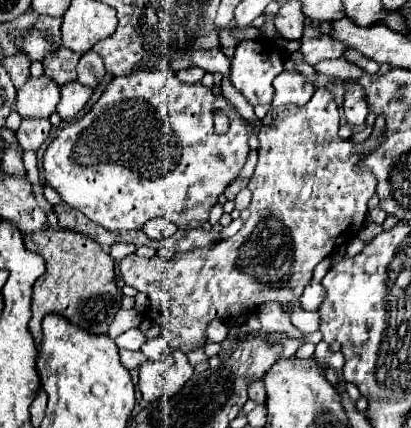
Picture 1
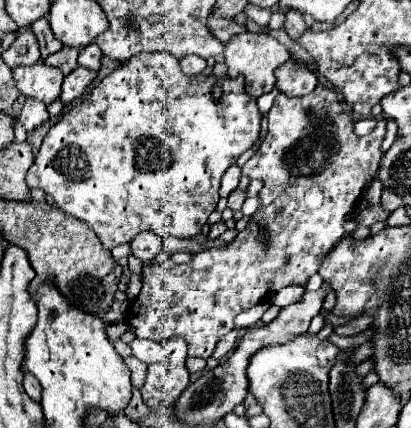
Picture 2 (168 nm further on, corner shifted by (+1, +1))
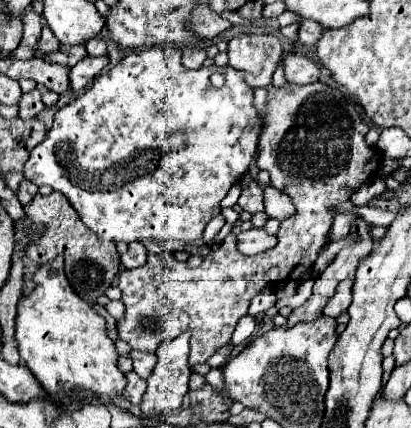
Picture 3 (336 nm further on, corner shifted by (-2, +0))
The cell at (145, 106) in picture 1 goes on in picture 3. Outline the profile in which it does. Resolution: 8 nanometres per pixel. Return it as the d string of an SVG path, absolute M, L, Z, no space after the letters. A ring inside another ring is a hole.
M176 45L144 49L142 53L132 53L132 55L124 57L106 75L100 75L82 97L68 103L66 107L62 107L56 113L54 123L52 123L50 131L46 133L46 139L32 149L30 159L24 167L24 177L36 185L50 185L54 191L64 193L64 197L70 201L70 205L80 213L82 223L104 241L132 243L132 241L144 241L144 239L162 239L162 241L190 243L190 241L200 239L206 223L220 213L220 201L226 197L228 189L236 181L240 181L240 177L246 173L250 159L258 147L258 137L262 131L262 121L258 121L258 125L256 125L256 109L252 105L252 87L246 85L244 73L236 71L232 67L216 67L216 65L214 65L214 71L212 71L212 67L202 67L198 71L186 69L182 65L182 51ZM214 71L220 71L226 77L226 83L220 89L210 85L210 75Z

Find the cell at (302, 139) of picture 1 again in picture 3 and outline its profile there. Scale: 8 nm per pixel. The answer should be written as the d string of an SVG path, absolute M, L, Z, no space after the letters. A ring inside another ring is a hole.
M286 83L284 87L268 89L266 101L266 117L260 135L260 155L258 155L258 169L266 169L270 173L272 185L278 191L284 191L294 207L296 213L288 219L280 221L278 229L278 243L276 247L258 253L258 255L242 255L236 249L236 237L228 235L222 245L208 253L198 269L190 269L186 263L174 259L170 251L160 255L148 255L146 265L136 269L126 269L118 277L118 287L122 289L122 301L126 303L126 315L118 321L118 337L128 341L132 349L154 353L162 341L174 339L180 333L188 331L190 337L190 365L206 363L220 347L230 343L234 327L240 317L248 313L250 301L262 289L270 287L270 283L282 283L288 279L302 279L308 275L320 255L320 251L330 243L330 227L336 215L336 205L348 201L354 191L358 191L370 177L378 175L382 157L376 149L368 147L364 137L370 127L360 119L352 101L348 101L338 89L332 89L324 83L314 85L292 85Z

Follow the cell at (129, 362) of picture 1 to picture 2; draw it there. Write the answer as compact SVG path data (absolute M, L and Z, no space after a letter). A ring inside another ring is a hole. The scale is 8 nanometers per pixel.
M133 356L125 360L125 364L129 366L131 370L131 380L133 380L133 388L141 388L143 382L145 382L145 372L147 372L147 366L141 364L141 360L135 360Z

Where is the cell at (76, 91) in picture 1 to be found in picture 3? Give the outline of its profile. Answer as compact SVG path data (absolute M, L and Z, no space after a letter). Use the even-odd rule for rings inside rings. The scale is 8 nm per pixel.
M84 57L80 63L76 63L72 69L70 69L70 89L72 91L82 91L84 87L88 87L88 83L106 67L108 63L108 57L98 57L98 59L92 59L92 57Z

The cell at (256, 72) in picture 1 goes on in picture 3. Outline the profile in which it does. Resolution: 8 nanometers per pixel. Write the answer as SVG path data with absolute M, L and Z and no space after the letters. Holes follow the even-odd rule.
M236 35L228 43L228 65L244 71L252 89L270 87L282 57L284 47L276 35Z

